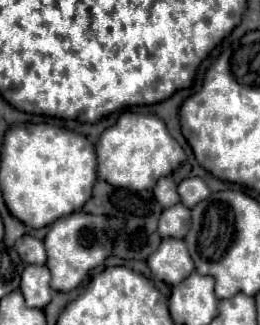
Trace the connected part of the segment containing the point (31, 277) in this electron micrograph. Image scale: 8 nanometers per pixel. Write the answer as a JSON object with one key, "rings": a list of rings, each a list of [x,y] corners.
{"rings":[[[25,266],[21,274],[20,290],[25,304],[31,308],[45,308],[51,300],[51,274],[47,266]]]}

